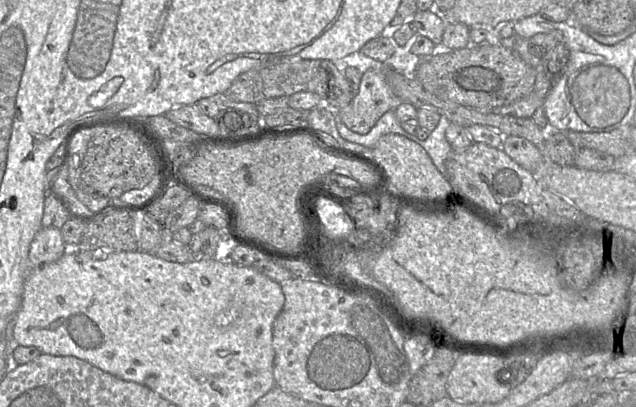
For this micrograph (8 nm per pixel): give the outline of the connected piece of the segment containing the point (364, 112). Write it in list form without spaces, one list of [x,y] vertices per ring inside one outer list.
[[[367,70],[350,104],[336,112],[338,120],[351,131],[366,134],[381,116],[400,103],[386,82],[385,70]]]

